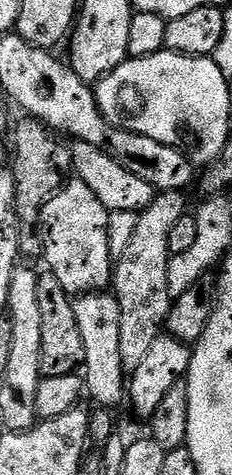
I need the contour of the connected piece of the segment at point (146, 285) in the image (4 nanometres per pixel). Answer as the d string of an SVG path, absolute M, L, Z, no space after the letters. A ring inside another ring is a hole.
M183 191L158 192L148 208L138 214L136 233L128 248L114 264L112 293L120 304L120 360L127 372L134 371L158 334L163 333L166 318L170 315L172 299L168 292L169 252L168 236L180 218L188 214L187 195Z

